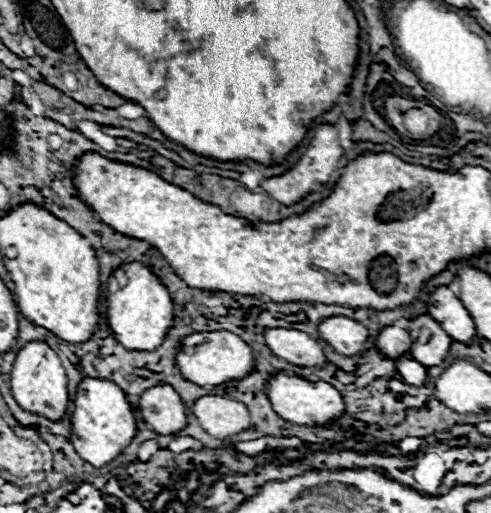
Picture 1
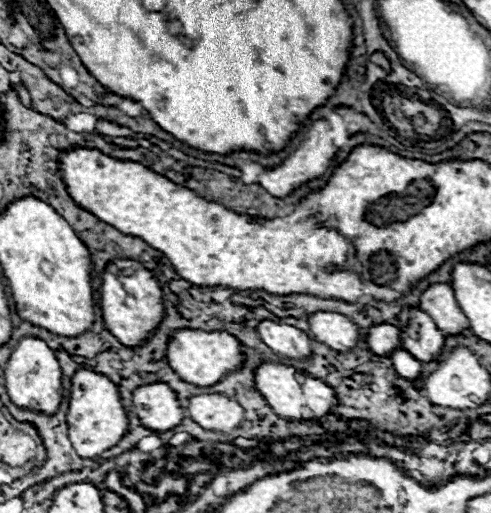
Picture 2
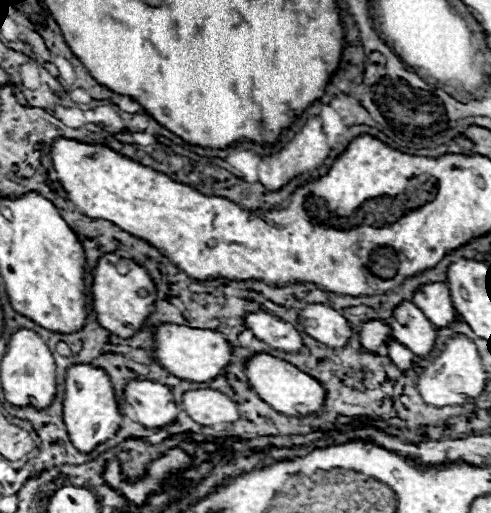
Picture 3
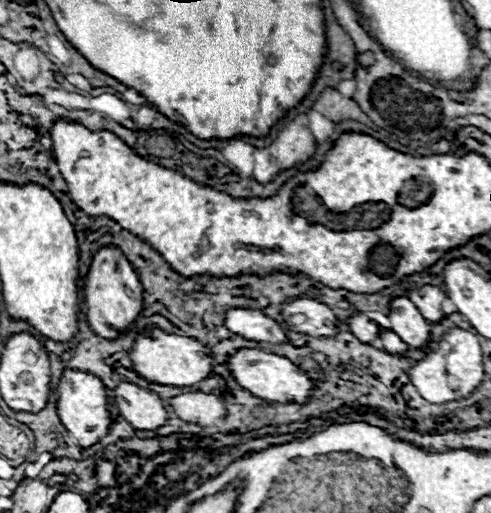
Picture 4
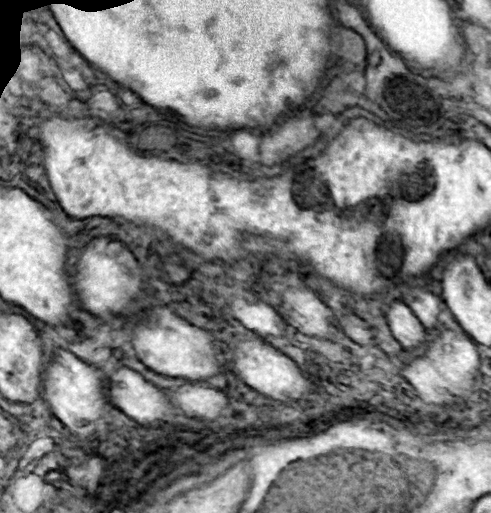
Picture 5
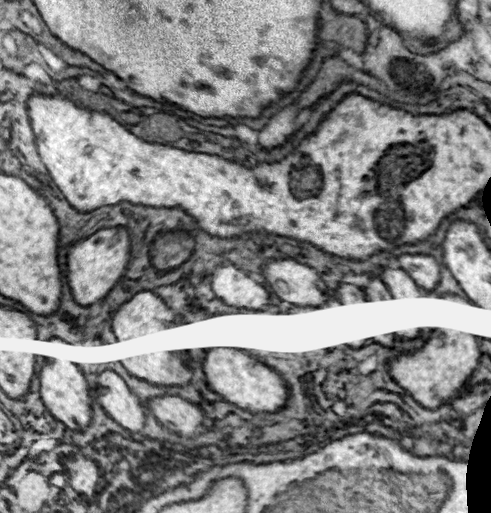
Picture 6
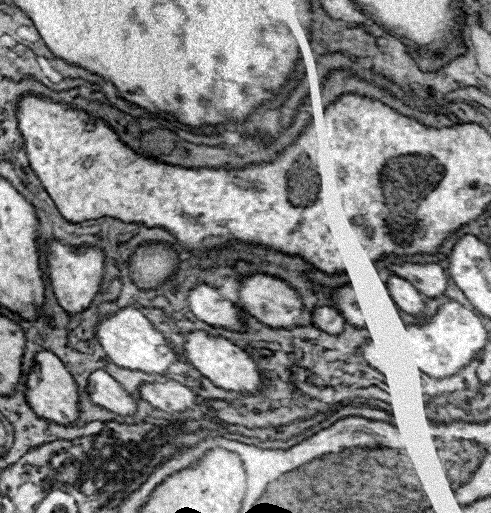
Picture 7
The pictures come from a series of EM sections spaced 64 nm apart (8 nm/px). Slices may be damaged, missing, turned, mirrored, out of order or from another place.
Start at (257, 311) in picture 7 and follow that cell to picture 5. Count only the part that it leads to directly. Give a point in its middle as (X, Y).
(302, 310)

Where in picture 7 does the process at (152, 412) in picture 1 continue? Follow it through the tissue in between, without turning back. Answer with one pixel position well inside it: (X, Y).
(105, 391)

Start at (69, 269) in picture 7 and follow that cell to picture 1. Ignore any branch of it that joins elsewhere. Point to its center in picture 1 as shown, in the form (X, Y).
(141, 311)

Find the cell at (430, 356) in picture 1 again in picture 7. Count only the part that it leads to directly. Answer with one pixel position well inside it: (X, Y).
(410, 301)

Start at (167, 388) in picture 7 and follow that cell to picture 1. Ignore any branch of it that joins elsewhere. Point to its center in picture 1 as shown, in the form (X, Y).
(222, 418)

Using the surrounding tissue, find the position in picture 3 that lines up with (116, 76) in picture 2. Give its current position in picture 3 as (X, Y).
(116, 76)

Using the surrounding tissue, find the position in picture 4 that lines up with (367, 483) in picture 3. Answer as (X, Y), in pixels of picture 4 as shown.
(367, 474)

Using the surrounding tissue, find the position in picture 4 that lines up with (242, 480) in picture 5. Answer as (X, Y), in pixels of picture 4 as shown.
(243, 478)

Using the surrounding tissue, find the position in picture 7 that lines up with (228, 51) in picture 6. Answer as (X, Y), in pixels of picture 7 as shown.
(225, 60)

